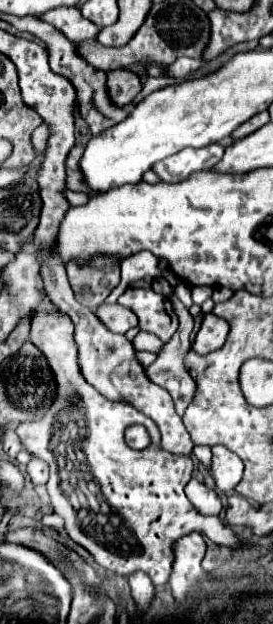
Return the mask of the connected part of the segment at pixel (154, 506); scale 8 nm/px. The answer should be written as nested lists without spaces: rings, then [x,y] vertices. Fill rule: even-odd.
[[[46,297],[32,311],[30,341],[42,351],[42,355],[50,365],[50,371],[56,381],[56,397],[40,421],[20,423],[16,427],[16,433],[20,437],[24,451],[28,451],[32,457],[38,457],[50,465],[48,493],[52,499],[52,509],[64,519],[68,535],[86,551],[90,551],[90,555],[100,567],[124,577],[128,577],[134,571],[144,571],[154,585],[164,585],[170,577],[172,545],[182,535],[200,531],[210,541],[224,547],[244,545],[242,541],[236,539],[234,533],[228,531],[228,527],[218,515],[200,515],[184,495],[184,487],[192,479],[192,459],[174,457],[172,453],[158,449],[160,431],[150,417],[146,417],[132,405],[106,399],[82,377],[80,365],[78,365],[78,349],[74,341],[74,325],[70,317],[66,317]],[[136,423],[144,425],[152,435],[150,449],[134,451],[124,443],[124,429]]]

